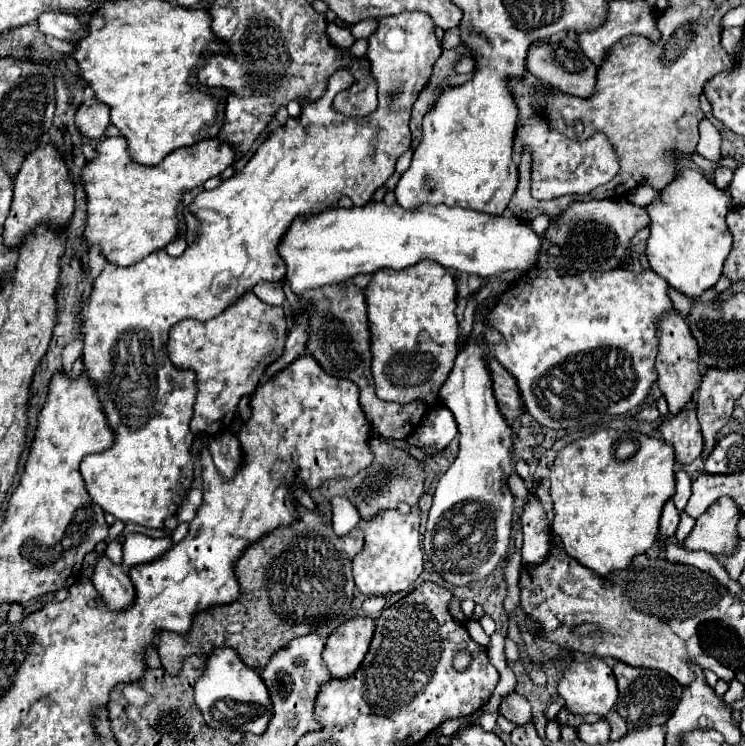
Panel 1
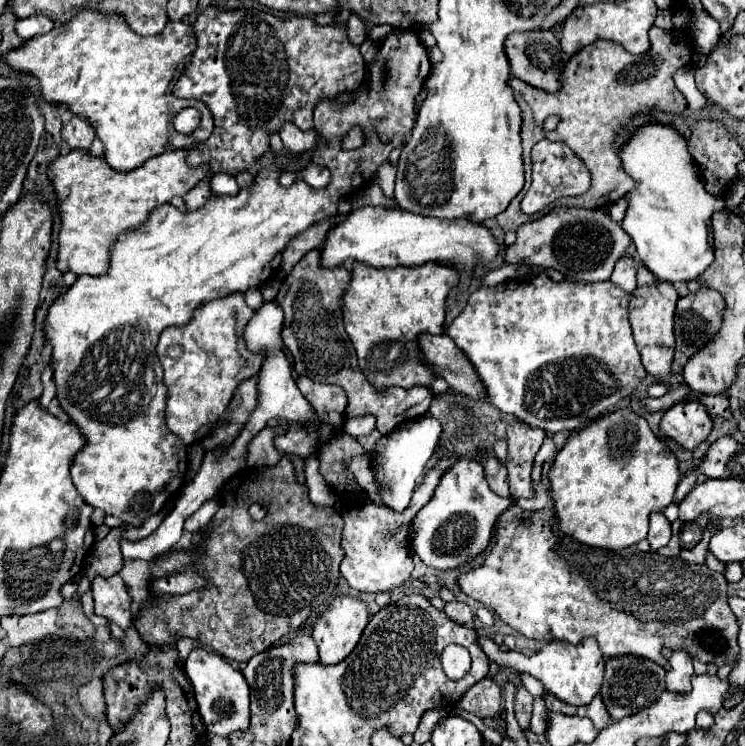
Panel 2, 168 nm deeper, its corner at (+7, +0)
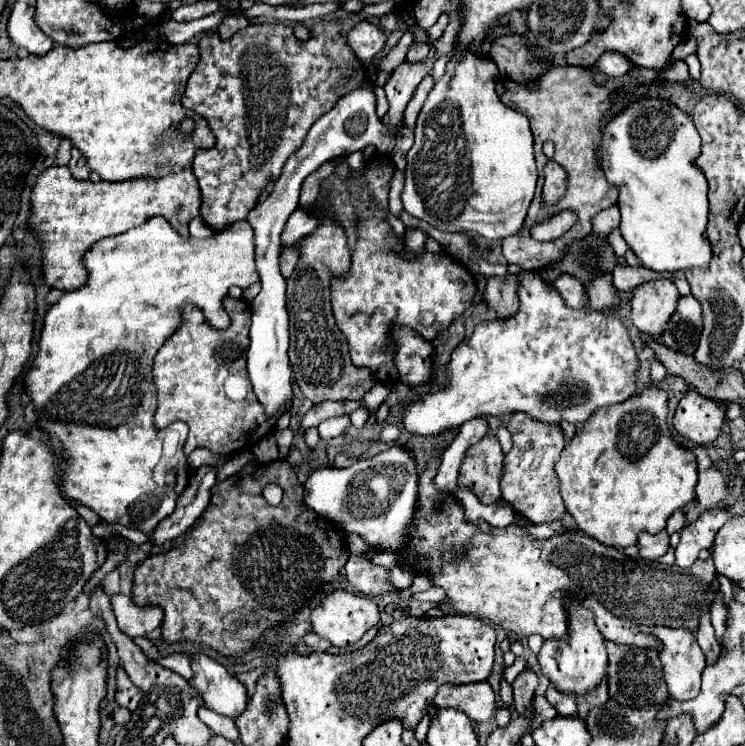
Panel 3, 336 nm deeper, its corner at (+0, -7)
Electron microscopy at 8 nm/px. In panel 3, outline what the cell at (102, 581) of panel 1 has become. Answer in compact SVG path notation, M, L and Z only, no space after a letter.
M114 595L112 597L112 611L118 619L118 627L128 637L148 635L162 625L162 609L160 607L138 607L132 597Z

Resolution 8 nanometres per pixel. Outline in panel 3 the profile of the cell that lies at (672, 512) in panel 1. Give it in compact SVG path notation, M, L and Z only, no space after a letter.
M648 531L640 533L640 539L636 543L640 557L648 559L648 561L656 561L658 557L662 557L668 551L668 533L660 531L656 535L650 535Z

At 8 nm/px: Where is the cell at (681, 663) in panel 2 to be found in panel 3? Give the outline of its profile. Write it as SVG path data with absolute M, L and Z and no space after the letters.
M640 627L644 633L652 633L660 645L658 657L664 667L664 681L668 685L668 693L676 701L688 701L700 693L700 675L706 667L704 653L696 643L696 635L688 629L672 629L672 627Z

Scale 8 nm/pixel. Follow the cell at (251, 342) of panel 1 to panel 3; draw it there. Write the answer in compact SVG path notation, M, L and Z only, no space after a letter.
M228 299L228 313L232 325L224 331L216 331L208 325L206 317L198 307L182 305L182 323L164 341L154 357L152 381L156 383L158 409L154 415L154 427L162 429L174 421L184 421L190 431L184 445L184 453L190 455L194 449L204 447L212 453L236 453L252 447L264 435L272 433L278 415L268 417L262 403L258 403L254 391L248 391L244 401L230 401L224 393L224 379L232 373L246 377L246 353L248 353L248 303Z

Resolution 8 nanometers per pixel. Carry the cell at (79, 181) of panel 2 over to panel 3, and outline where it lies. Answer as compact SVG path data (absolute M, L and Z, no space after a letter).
M48 167L36 179L30 197L30 229L38 233L42 249L44 283L60 291L76 291L84 285L84 253L102 237L120 235L142 225L154 215L164 215L168 223L188 239L188 223L200 213L202 195L192 171L172 173L164 179L132 179L120 183L76 181L68 167Z

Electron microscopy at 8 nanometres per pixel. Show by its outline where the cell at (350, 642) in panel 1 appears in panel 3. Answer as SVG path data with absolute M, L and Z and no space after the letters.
M336 589L332 593L328 593L320 605L316 605L312 609L312 629L322 635L324 639L328 639L332 645L336 645L338 649L350 649L356 641L362 639L362 635L380 623L380 613L378 613L378 605L372 597L366 595L356 595L344 589Z

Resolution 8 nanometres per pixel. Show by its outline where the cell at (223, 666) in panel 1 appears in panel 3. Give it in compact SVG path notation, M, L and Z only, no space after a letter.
M192 653L190 665L194 675L188 679L188 683L202 695L208 709L232 719L244 713L248 705L246 687L234 675L230 675L224 665L204 653Z

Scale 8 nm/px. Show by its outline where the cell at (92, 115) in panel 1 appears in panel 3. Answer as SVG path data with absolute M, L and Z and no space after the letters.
M72 149L72 159L68 161L68 169L70 169L72 177L76 177L76 179L80 179L80 181L86 181L86 179L88 179L90 169L86 167L84 155L82 155L78 149Z

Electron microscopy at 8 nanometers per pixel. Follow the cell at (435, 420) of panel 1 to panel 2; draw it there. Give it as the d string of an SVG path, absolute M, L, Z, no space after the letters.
M425 414L425 416L417 416L413 420L407 420L405 424L399 424L393 432L385 434L377 442L377 446L371 452L371 470L375 474L375 484L381 492L385 506L389 506L393 510L407 508L411 494L415 490L417 478L423 474L425 464L435 454L441 434L443 434L441 422L437 418L433 418L431 414Z

